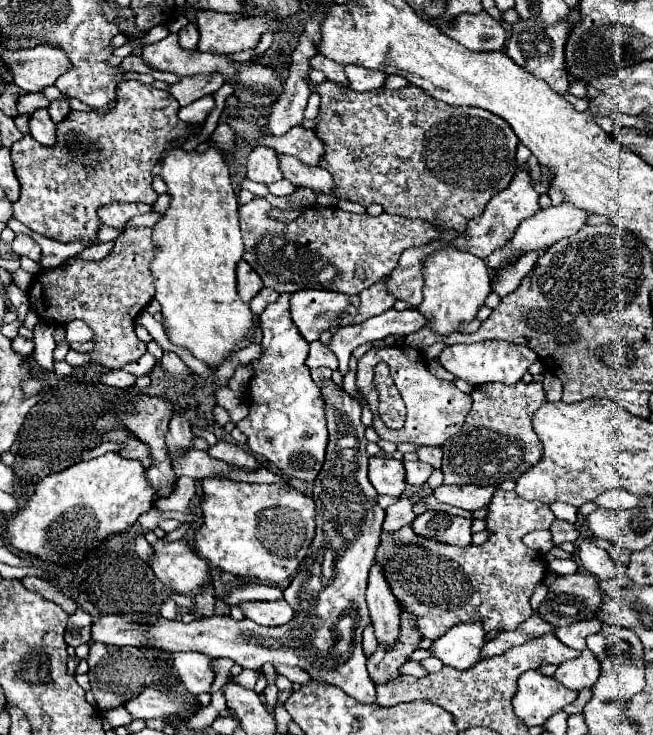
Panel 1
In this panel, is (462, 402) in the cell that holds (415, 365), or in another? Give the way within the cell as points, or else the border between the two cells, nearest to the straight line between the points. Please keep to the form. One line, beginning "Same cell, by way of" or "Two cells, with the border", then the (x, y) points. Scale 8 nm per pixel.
Same cell, by way of (441, 391), (457, 397)

